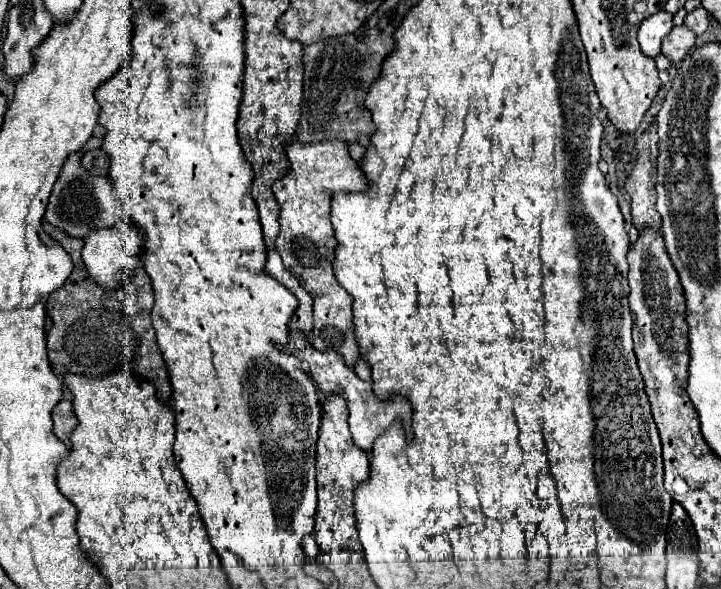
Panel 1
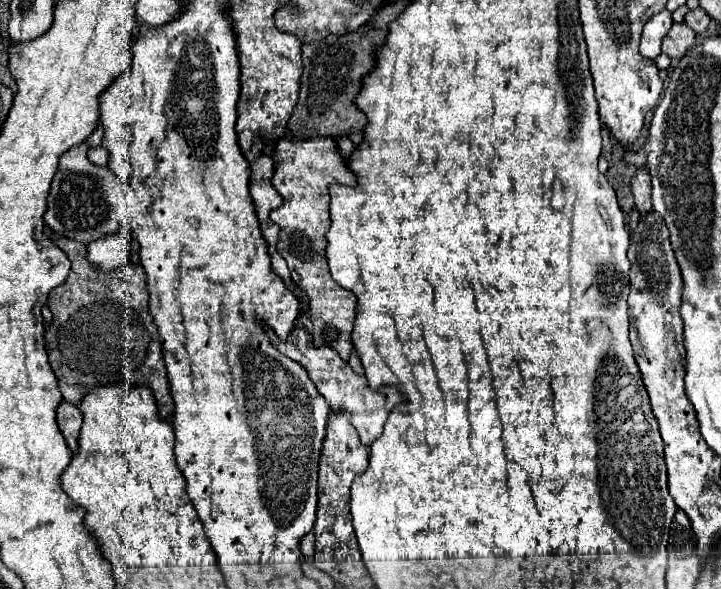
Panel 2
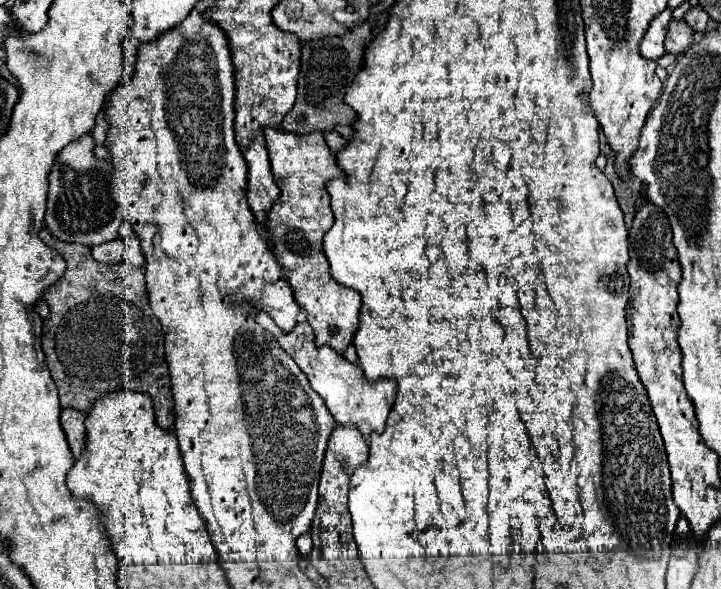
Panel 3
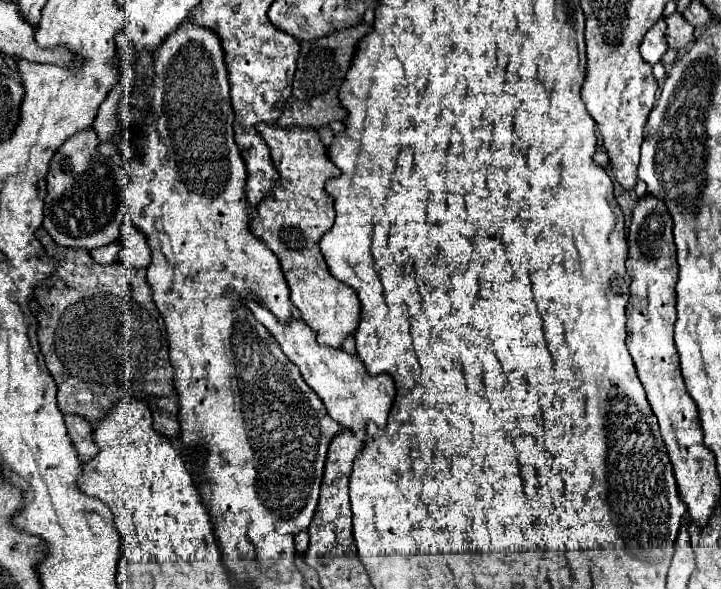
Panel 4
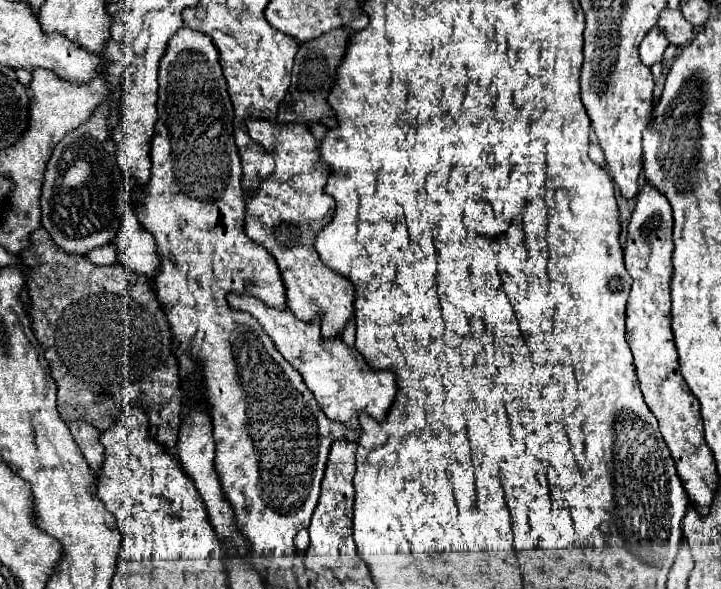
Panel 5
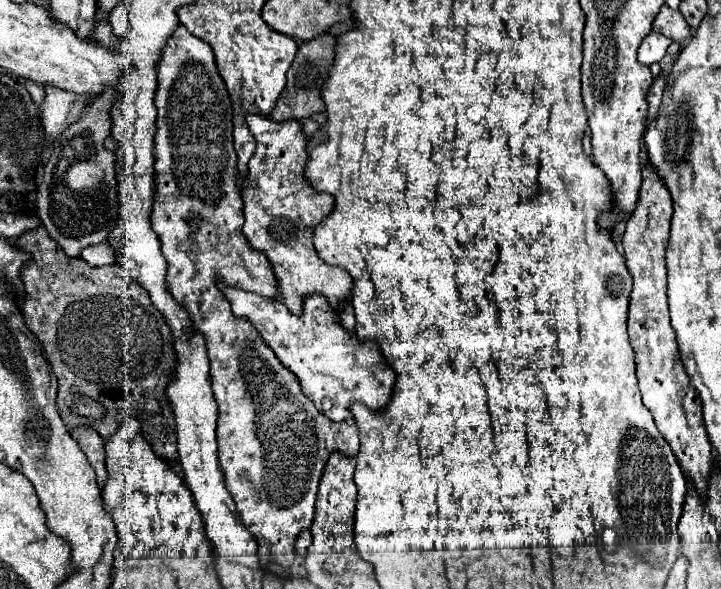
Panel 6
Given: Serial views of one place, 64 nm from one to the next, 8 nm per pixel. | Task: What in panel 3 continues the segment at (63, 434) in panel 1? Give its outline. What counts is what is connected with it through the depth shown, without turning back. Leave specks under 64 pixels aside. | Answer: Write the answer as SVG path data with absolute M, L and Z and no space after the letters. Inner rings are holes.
M62 410L62 428L66 432L66 438L68 438L68 444L72 448L72 454L74 458L78 460L86 448L86 428L84 428L84 420L86 420L86 414L78 412L78 410Z

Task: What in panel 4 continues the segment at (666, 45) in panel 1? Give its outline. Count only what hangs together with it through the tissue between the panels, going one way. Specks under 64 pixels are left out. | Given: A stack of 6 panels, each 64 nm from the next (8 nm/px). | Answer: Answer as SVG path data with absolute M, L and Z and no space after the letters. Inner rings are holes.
M674 12L664 18L666 20L666 40L670 48L682 50L694 40L694 28L684 20L680 12Z

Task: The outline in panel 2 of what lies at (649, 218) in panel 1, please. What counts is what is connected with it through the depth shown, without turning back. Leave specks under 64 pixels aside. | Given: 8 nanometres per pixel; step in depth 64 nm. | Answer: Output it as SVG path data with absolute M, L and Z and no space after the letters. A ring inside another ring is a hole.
M642 170L636 172L634 180L632 180L632 194L636 200L636 206L640 210L640 214L646 214L652 210L652 198L650 198L650 174Z

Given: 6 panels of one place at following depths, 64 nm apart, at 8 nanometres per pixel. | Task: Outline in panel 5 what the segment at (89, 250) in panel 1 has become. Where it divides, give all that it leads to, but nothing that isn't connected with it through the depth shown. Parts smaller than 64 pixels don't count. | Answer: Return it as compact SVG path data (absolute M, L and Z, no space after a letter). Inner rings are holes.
M104 244L100 248L94 248L86 256L96 266L110 266L110 264L116 262L116 246L114 244Z

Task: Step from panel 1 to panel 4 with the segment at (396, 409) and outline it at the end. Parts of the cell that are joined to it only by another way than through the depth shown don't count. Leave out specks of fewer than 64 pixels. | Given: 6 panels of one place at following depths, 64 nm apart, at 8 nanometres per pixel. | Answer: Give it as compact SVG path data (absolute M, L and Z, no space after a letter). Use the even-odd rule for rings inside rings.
M250 300L244 306L276 338L276 342L280 344L286 358L300 368L302 378L318 394L318 398L326 406L326 412L336 422L340 422L346 430L352 430L352 432L364 430L366 420L376 422L378 428L386 426L386 418L388 418L388 412L390 412L394 396L396 396L396 386L394 386L392 376L388 376L388 374L370 376L368 370L364 368L364 362L356 354L348 354L342 348L318 344L316 334L300 318L280 322L272 312L268 312L268 308L264 308L262 304L258 304L254 300Z

